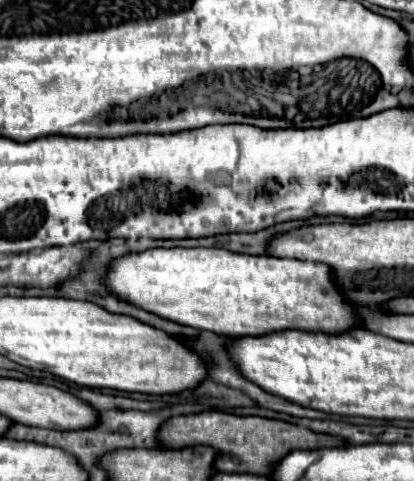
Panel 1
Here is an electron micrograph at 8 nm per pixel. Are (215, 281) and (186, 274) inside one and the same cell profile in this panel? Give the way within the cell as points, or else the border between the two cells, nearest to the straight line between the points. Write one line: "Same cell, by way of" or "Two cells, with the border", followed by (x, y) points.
Same cell, by way of (200, 276)

